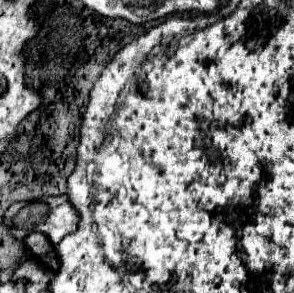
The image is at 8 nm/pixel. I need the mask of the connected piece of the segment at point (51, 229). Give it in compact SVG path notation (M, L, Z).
M67 195L43 197L43 201L49 205L49 217L47 217L47 221L37 225L37 231L45 233L49 237L49 241L57 245L63 237L77 231L81 217L79 217L77 209L69 203Z

